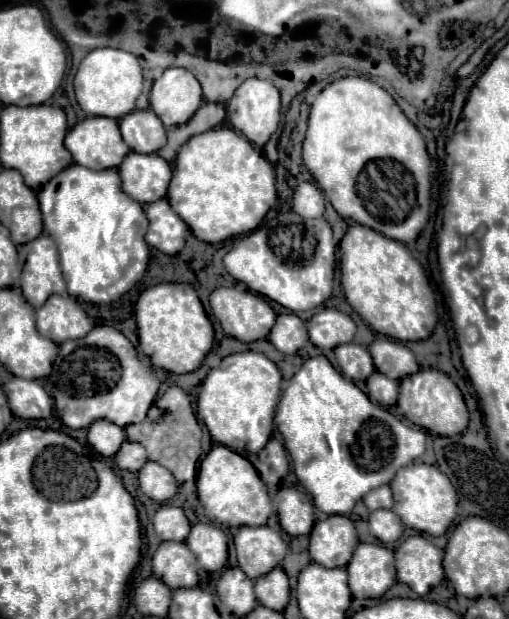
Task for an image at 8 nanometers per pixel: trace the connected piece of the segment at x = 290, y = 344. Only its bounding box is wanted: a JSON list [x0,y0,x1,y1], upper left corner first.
[268,313,308,355]

